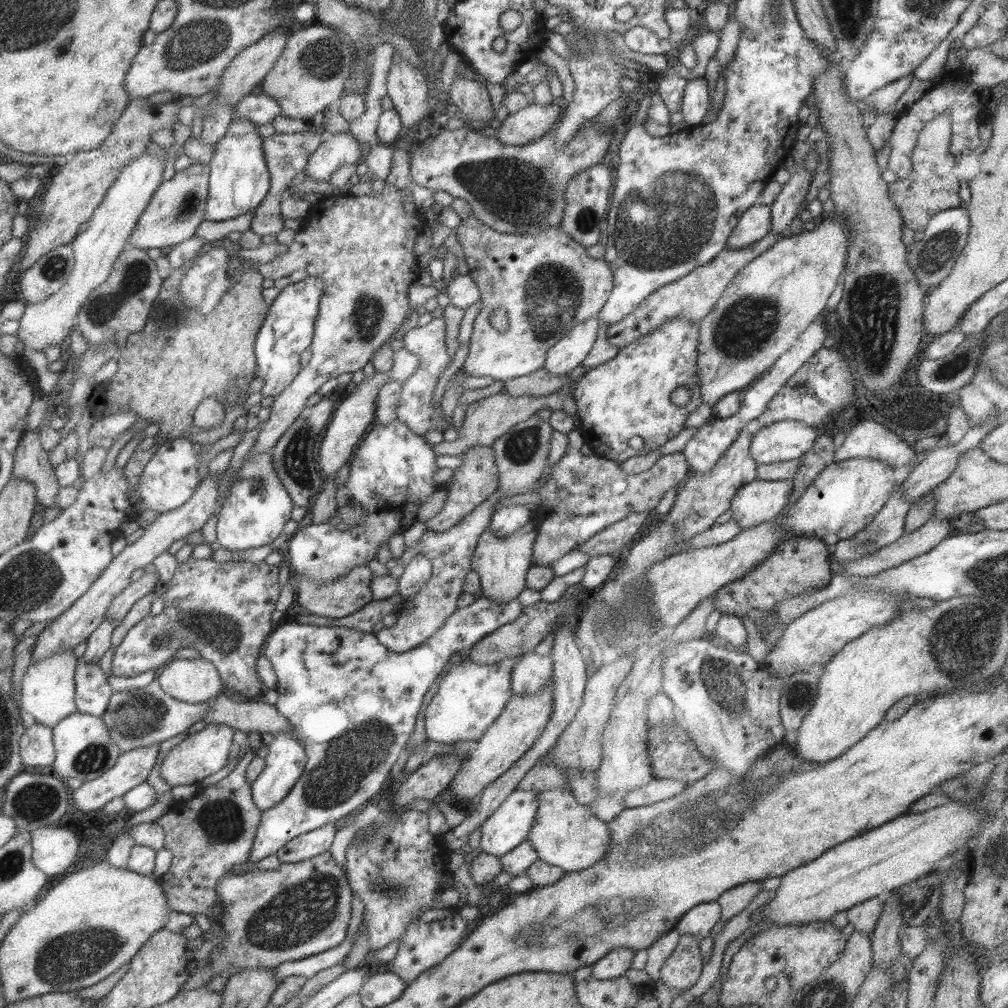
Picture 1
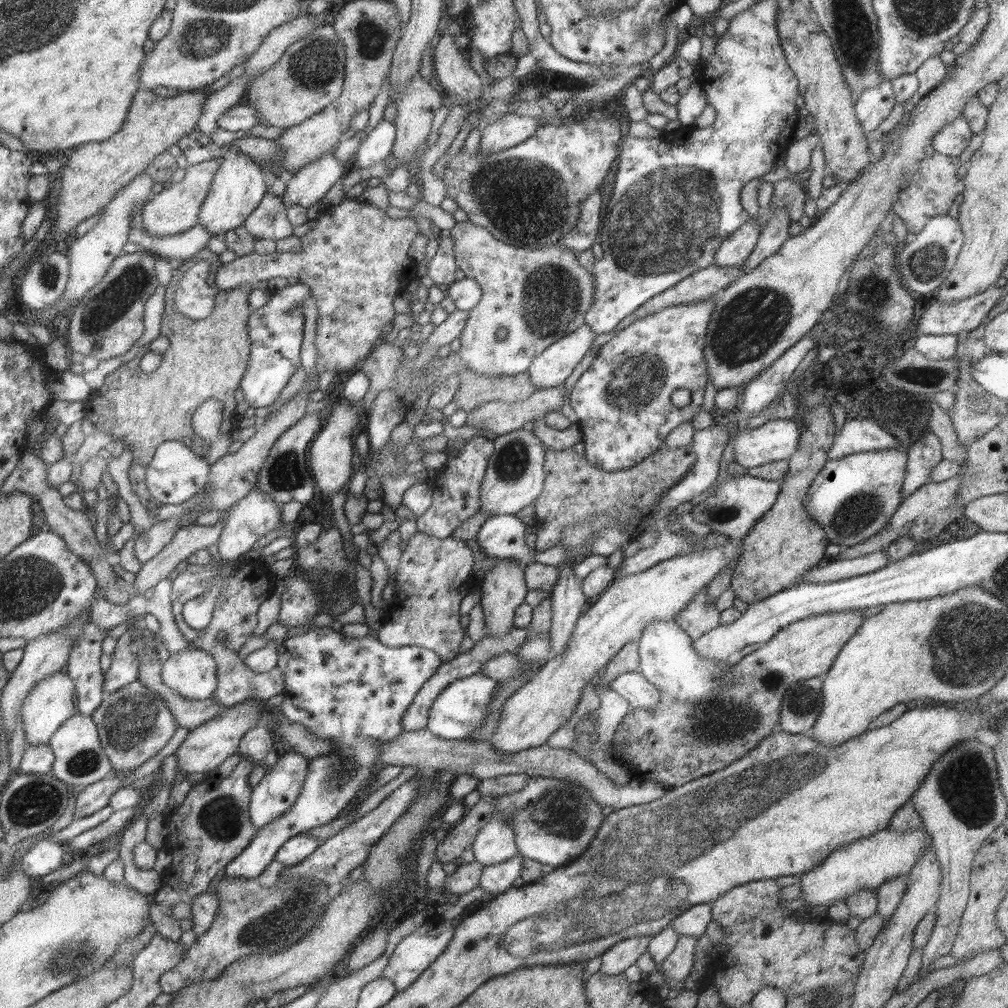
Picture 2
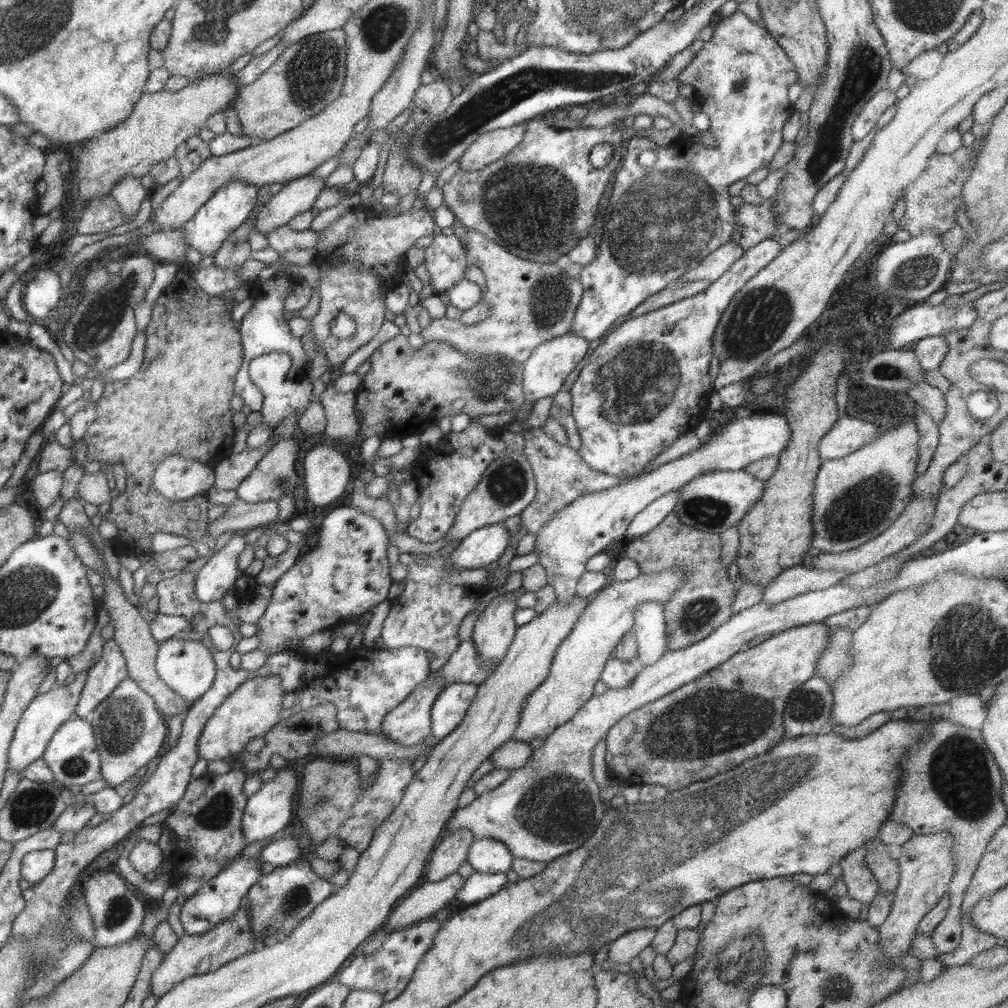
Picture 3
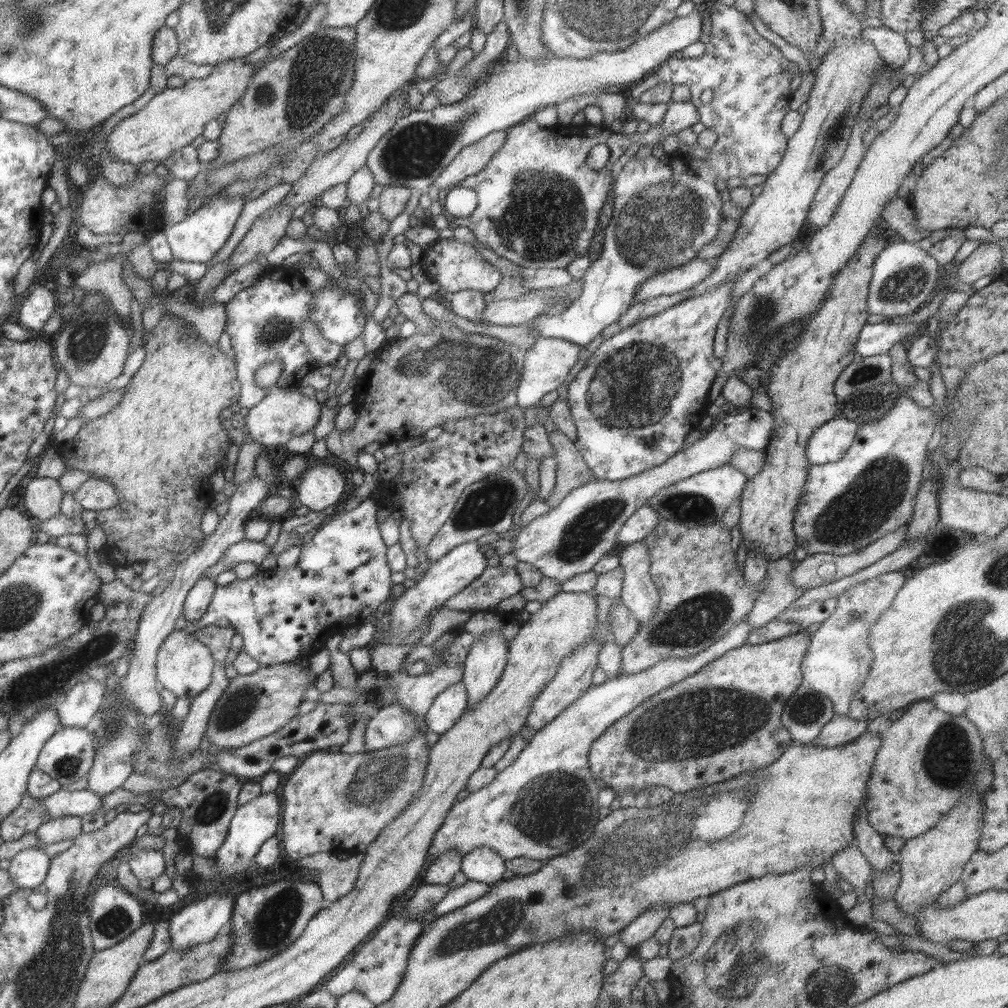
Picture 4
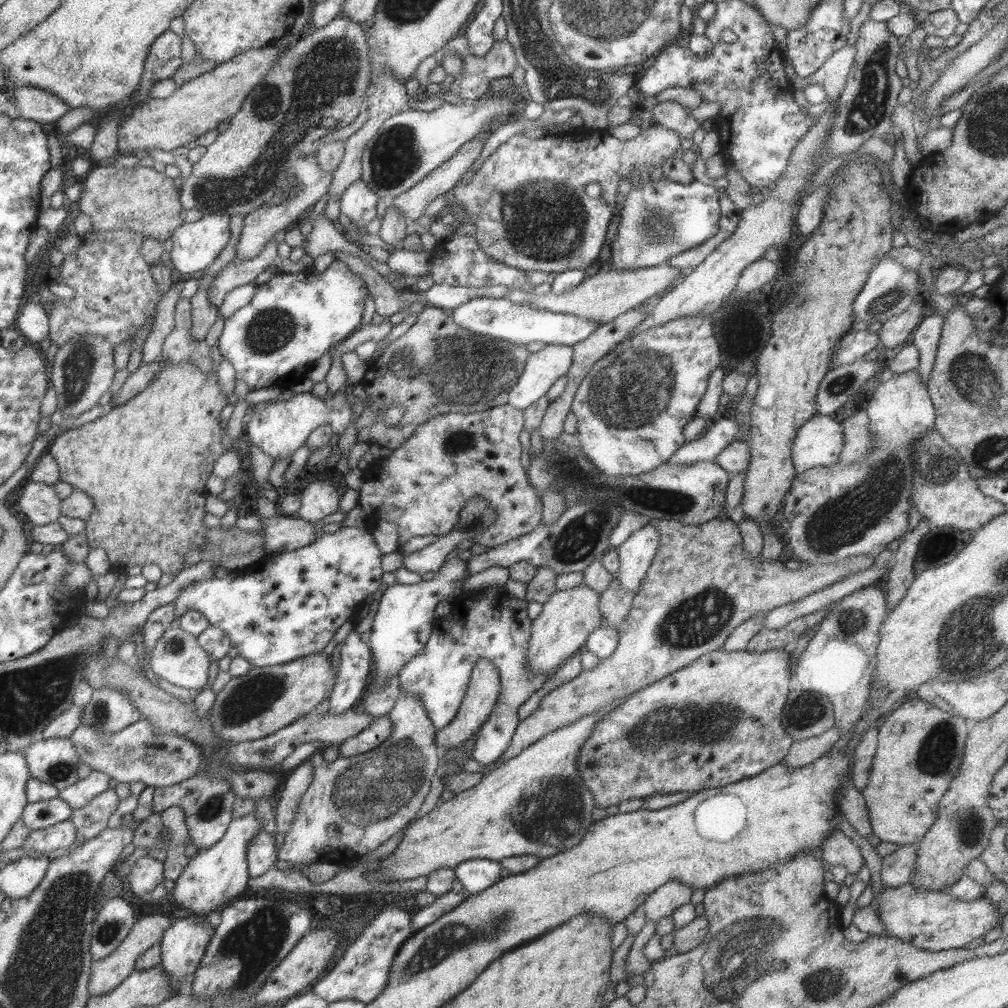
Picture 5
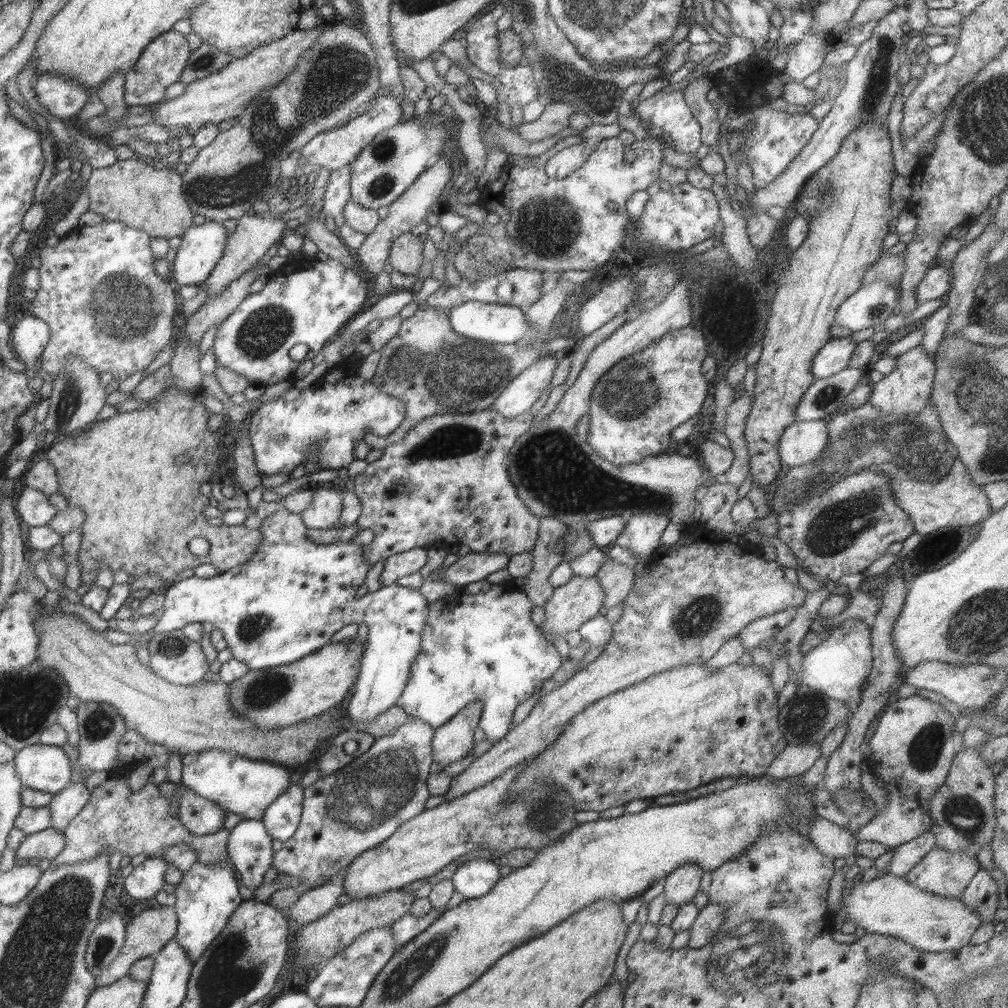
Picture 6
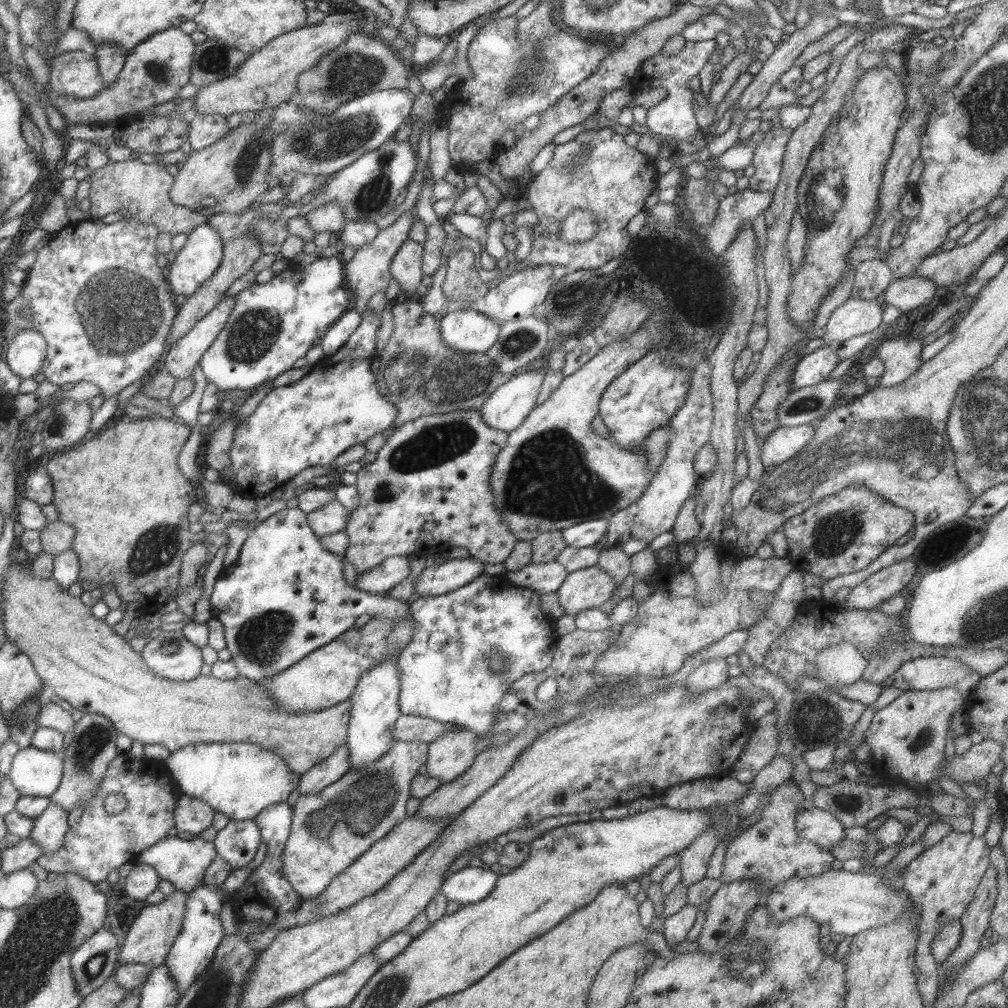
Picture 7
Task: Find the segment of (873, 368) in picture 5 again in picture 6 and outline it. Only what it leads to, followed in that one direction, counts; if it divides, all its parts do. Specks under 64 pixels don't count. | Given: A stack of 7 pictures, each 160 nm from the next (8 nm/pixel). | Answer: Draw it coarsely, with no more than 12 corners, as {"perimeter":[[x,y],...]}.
{"perimeter":[[845,367],[815,379],[797,401],[794,420],[834,414],[862,382]]}

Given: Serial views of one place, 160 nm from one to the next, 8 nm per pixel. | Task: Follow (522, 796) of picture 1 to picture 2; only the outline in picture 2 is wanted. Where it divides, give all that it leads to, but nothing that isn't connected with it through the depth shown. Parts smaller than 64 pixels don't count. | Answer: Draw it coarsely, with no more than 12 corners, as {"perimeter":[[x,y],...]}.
{"perimeter":[[492,816],[470,846],[481,867],[515,857],[506,816]]}

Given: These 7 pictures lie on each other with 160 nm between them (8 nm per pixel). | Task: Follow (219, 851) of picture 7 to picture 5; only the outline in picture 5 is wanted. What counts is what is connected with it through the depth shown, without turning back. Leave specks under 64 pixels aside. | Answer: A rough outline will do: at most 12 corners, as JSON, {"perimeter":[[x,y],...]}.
{"perimeter":[[259,831],[246,844],[248,875],[274,866],[278,847],[271,833]]}

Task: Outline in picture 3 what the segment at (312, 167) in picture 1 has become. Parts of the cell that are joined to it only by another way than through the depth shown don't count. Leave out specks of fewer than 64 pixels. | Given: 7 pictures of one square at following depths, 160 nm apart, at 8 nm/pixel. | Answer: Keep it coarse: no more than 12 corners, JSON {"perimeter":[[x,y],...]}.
{"perimeter":[[305,175],[283,184],[256,214],[266,239],[310,210],[323,180]]}

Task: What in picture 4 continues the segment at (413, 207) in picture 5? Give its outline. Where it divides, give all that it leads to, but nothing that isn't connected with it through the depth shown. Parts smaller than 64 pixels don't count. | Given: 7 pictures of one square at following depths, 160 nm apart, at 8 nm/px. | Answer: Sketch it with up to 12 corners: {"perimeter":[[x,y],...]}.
{"perimeter":[[496,130],[464,146],[431,181],[439,191],[479,172],[500,149]]}

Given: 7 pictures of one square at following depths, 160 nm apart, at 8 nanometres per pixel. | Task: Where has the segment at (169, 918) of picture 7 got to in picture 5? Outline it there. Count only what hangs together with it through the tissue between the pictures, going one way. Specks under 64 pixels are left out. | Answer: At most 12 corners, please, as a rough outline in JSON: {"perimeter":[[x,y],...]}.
{"perimeter":[[136,920],[116,949],[92,960],[90,996],[113,990],[173,920]]}

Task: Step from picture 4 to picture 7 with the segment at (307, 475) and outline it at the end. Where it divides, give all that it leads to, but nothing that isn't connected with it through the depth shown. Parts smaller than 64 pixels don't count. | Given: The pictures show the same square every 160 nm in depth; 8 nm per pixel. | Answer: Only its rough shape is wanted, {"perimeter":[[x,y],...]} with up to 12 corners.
{"perimeter":[[334,500],[306,513],[315,537],[344,531],[348,508]]}

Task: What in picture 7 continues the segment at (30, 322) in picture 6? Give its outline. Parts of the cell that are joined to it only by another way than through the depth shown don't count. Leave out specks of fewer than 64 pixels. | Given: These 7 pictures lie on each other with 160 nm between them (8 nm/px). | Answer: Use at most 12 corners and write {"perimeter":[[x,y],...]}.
{"perimeter":[[23,329],[3,359],[15,377],[40,376],[46,344]]}

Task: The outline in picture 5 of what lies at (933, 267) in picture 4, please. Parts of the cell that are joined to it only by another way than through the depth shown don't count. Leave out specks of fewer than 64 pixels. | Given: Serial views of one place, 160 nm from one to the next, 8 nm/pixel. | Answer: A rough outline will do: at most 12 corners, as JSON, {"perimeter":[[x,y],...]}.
{"perimeter":[[889,254],[853,299],[855,321],[883,323],[923,294]]}

